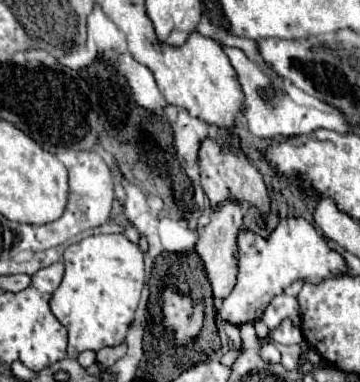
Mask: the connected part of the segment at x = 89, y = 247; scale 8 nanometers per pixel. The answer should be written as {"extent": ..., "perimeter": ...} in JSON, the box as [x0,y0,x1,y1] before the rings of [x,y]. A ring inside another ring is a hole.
{"extent":[50,233,145,357],"perimeter":[[[123,233],[93,235],[65,249],[65,275],[53,293],[50,309],[67,329],[67,357],[103,347],[117,347],[125,341],[133,311],[141,299],[145,285],[143,251]]]}

